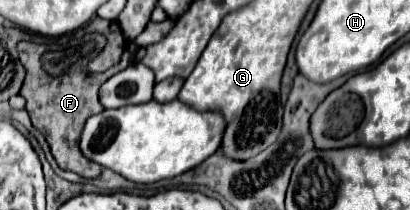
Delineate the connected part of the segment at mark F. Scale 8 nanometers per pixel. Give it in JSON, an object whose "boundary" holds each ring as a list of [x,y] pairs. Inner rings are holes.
{"boundary":[[[22,41],[18,43],[18,55],[20,55],[20,63],[26,67],[26,79],[24,79],[24,85],[22,85],[22,91],[20,95],[26,99],[26,111],[30,113],[30,119],[32,119],[32,125],[46,137],[50,149],[52,149],[52,155],[58,163],[58,167],[62,169],[68,169],[68,171],[74,171],[78,173],[80,177],[88,177],[92,179],[94,177],[94,167],[96,163],[86,159],[78,147],[80,143],[80,135],[82,135],[82,129],[84,129],[84,123],[88,117],[104,111],[102,103],[98,101],[98,89],[100,85],[114,73],[122,71],[124,67],[128,67],[132,61],[134,61],[134,55],[138,51],[138,45],[130,43],[126,47],[126,51],[122,53],[122,59],[120,63],[116,63],[114,67],[110,67],[108,71],[104,73],[86,73],[82,67],[76,71],[76,73],[66,73],[62,77],[50,77],[48,73],[42,71],[42,65],[40,65],[40,55],[44,53],[46,49],[42,45],[36,45],[36,43],[30,43],[30,41]]]}

